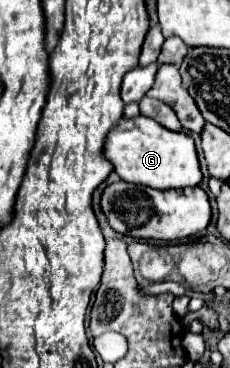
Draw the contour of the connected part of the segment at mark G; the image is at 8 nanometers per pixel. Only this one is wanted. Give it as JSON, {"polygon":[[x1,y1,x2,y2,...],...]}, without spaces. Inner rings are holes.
{"polygon":[[137,115,121,117,105,137,103,157,113,163,115,173,129,183,147,185,153,189,181,189,195,187,201,181,201,169,195,153,195,143,187,133,173,133,157,121]]}

